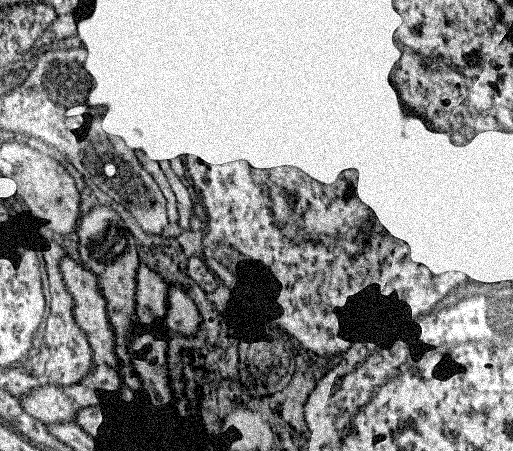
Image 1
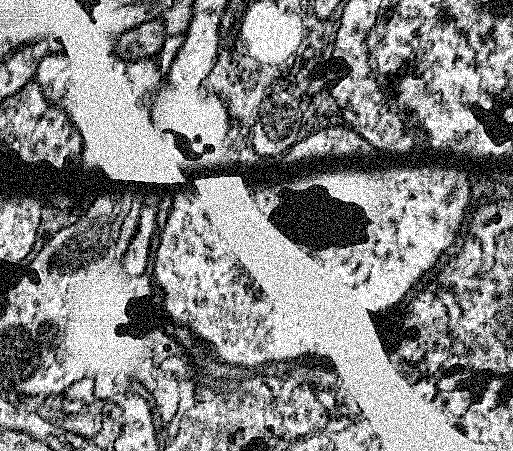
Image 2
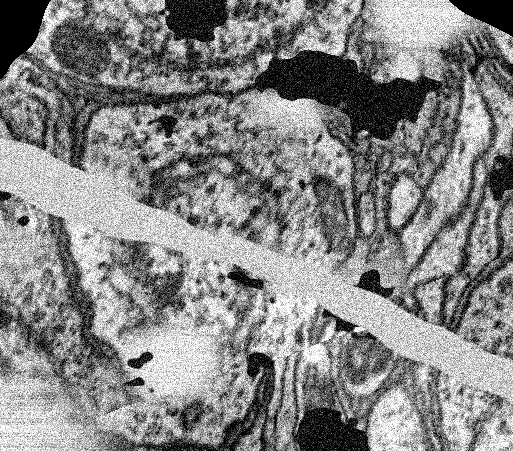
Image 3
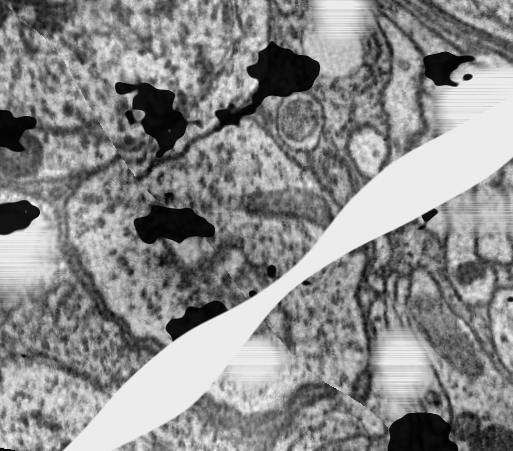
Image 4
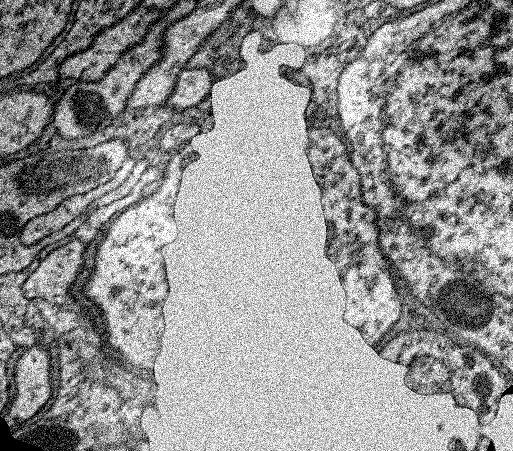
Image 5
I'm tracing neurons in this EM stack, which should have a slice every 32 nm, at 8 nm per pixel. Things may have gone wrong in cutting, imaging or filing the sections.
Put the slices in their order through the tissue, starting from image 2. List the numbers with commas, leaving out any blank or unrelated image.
2, 4, 5, 1, 3

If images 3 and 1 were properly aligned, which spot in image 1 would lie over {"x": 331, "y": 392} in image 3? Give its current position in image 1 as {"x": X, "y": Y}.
{"x": 119, "y": 196}

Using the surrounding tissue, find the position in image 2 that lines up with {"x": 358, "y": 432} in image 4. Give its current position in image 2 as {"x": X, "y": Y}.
{"x": 113, "y": 400}

